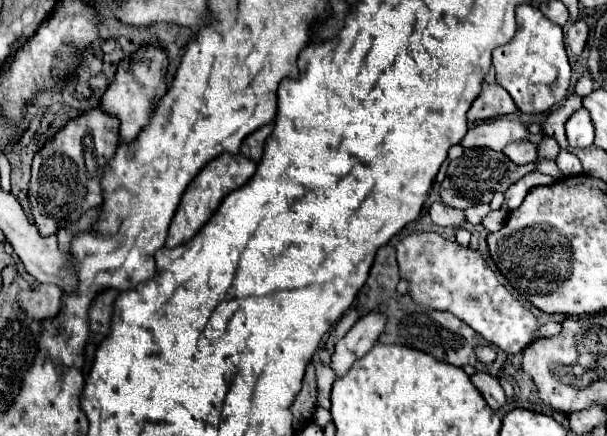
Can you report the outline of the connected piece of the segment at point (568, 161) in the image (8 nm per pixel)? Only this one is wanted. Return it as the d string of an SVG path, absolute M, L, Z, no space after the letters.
M559 152L559 158L557 158L557 166L563 170L565 176L575 176L575 174L581 174L583 168L581 168L581 162L577 156L569 154L569 152Z

